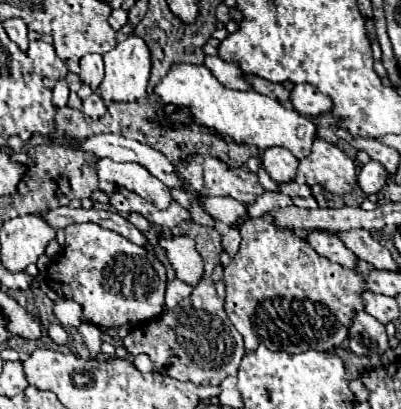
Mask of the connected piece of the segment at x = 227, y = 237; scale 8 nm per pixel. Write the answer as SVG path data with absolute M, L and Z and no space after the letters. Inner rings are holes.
M229 228L227 234L223 234L223 250L229 254L229 256L235 256L235 252L239 250L239 242L241 242L241 236L239 236L239 230L237 228Z

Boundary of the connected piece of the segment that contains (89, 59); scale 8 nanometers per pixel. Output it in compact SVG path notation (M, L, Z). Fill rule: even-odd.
M87 54L81 58L79 78L83 84L91 86L93 90L99 88L101 80L103 80L103 58L101 58L101 54Z

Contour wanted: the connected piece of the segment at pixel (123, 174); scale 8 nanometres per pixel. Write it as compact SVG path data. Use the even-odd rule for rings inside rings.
M101 158L97 160L95 170L101 180L109 180L117 186L125 186L127 190L139 194L143 200L153 202L159 210L165 210L173 202L171 190L165 184L161 184L161 180L157 180L141 164L135 164L135 162L123 164L109 158Z

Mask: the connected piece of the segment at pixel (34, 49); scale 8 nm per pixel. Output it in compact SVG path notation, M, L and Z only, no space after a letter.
M33 40L29 44L27 56L33 60L33 68L39 76L51 78L51 80L61 80L67 74L65 62L55 54L55 48L43 40Z

